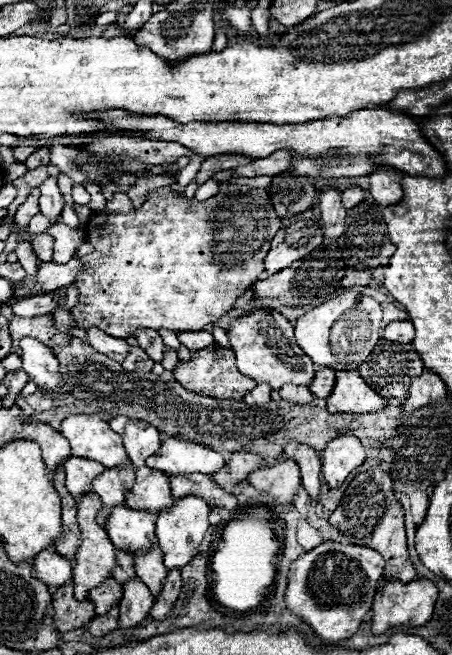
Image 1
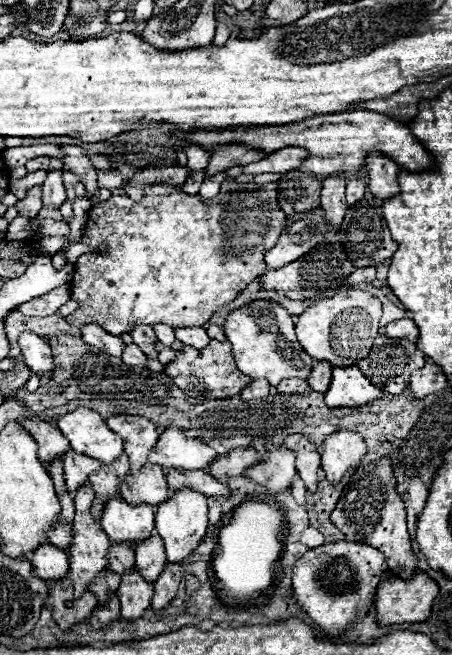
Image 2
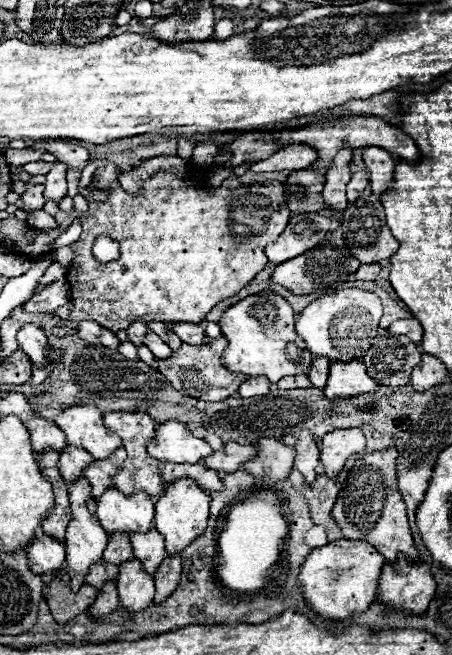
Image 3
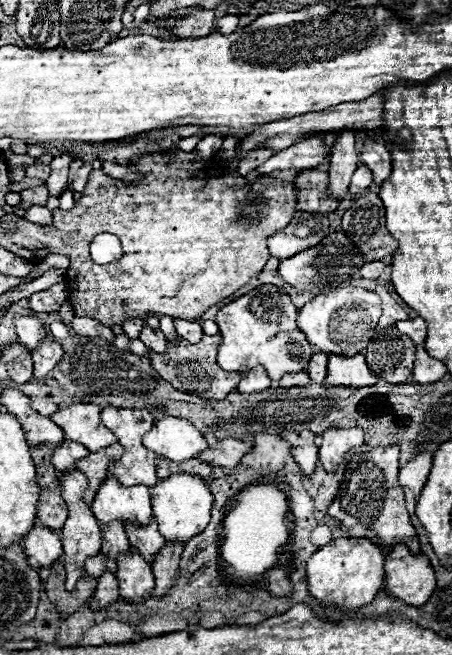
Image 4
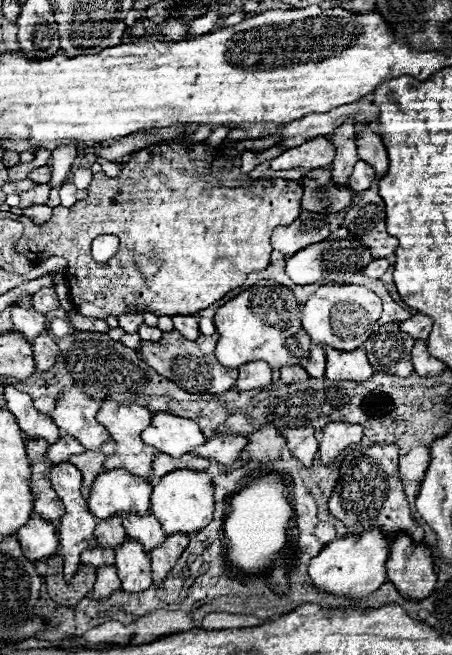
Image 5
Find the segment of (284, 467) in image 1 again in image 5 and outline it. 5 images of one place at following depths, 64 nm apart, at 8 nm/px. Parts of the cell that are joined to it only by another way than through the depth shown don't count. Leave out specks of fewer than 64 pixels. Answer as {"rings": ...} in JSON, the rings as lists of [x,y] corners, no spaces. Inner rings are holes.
{"rings":[[[264,424],[256,432],[248,436],[248,444],[242,452],[242,460],[260,460],[260,462],[270,462],[276,460],[282,452],[286,442],[278,434],[278,430],[270,424]]]}

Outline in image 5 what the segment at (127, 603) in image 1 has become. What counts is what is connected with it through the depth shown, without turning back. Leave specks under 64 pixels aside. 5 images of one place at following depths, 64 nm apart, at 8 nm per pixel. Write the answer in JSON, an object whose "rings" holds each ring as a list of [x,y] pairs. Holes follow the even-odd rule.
{"rings":[[[126,538],[116,546],[116,568],[122,588],[128,592],[142,592],[152,586],[150,558],[146,556],[144,546],[132,538]]]}

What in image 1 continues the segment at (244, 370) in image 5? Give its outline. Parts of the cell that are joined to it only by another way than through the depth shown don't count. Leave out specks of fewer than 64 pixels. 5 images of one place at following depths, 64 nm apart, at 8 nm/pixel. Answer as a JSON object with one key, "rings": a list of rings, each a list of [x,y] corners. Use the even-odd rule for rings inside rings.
{"rings":[[[258,382],[256,388],[252,388],[244,398],[242,398],[246,404],[266,404],[270,400],[270,386],[266,382]]]}

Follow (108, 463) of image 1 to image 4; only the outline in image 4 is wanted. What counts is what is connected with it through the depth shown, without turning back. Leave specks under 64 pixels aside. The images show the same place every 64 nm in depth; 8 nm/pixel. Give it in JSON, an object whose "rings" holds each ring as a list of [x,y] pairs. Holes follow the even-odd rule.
{"rings":[[[74,402],[66,408],[58,408],[50,418],[58,424],[66,438],[84,444],[90,452],[116,444],[116,436],[98,420],[100,408],[96,404]]]}

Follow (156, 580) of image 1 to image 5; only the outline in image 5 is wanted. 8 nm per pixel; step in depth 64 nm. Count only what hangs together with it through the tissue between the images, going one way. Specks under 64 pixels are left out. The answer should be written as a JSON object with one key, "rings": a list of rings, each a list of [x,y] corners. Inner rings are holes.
{"rings":[[[124,514],[122,516],[122,526],[126,528],[126,534],[130,538],[134,538],[134,540],[144,544],[146,552],[150,552],[152,548],[162,544],[162,540],[166,538],[166,534],[162,532],[158,520],[152,514],[146,514],[146,516]]]}

